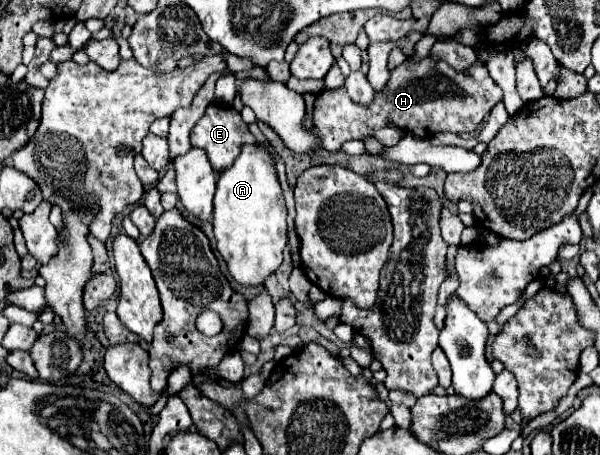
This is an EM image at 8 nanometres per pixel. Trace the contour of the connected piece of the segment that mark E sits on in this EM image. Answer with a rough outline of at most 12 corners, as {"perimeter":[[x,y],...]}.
{"perimeter":[[207,106],[191,146],[207,152],[217,174],[255,144],[235,110]]}

